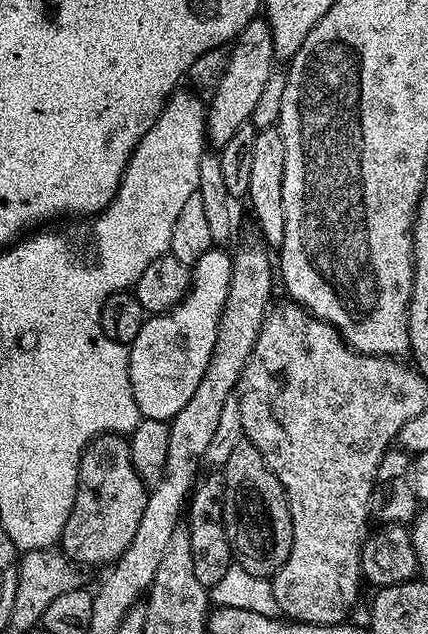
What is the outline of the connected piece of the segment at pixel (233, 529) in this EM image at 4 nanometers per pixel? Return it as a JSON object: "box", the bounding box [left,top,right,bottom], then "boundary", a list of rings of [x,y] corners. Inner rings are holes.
{"box":[223,439,293,578],"boundary":[[[242,439],[223,466],[225,479],[225,530],[236,564],[251,575],[272,578],[287,563],[293,542],[293,520],[289,500],[279,479],[267,467],[263,455],[249,440]]]}

